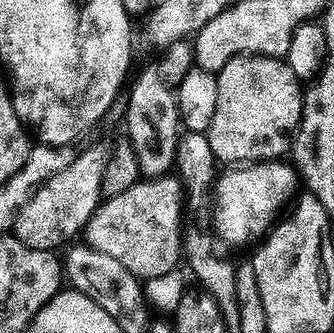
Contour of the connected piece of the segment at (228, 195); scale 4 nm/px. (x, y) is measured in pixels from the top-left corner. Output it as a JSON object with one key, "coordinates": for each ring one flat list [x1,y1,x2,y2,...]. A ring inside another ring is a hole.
{"coordinates":[[277,158,252,162,247,166,232,166,224,170,228,172,221,171,216,176,214,180,216,201,212,204,212,224,225,245,248,243,251,245,259,241,281,215,280,207,284,203,287,205,297,195,298,173,291,163,283,164,284,162,283,159]]}

